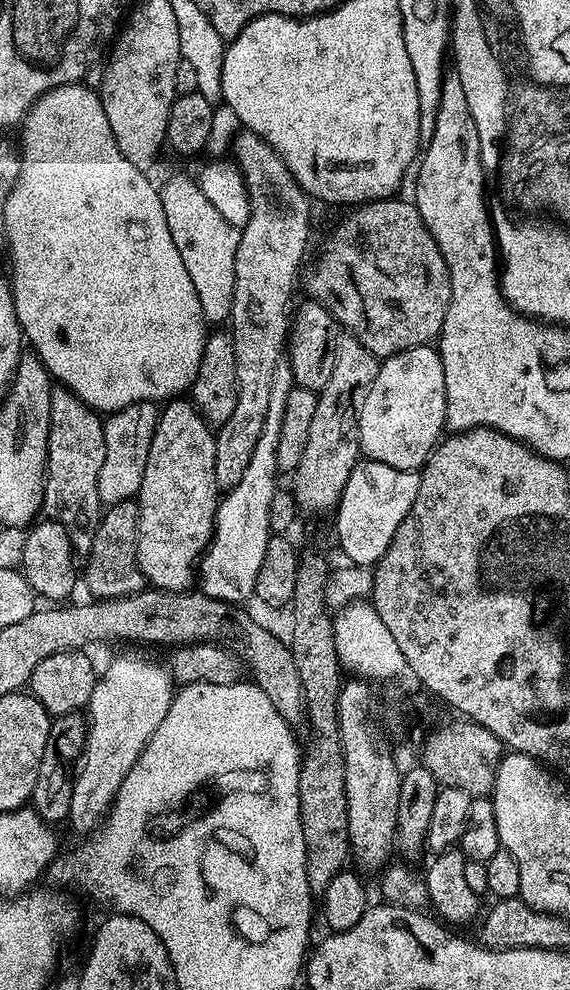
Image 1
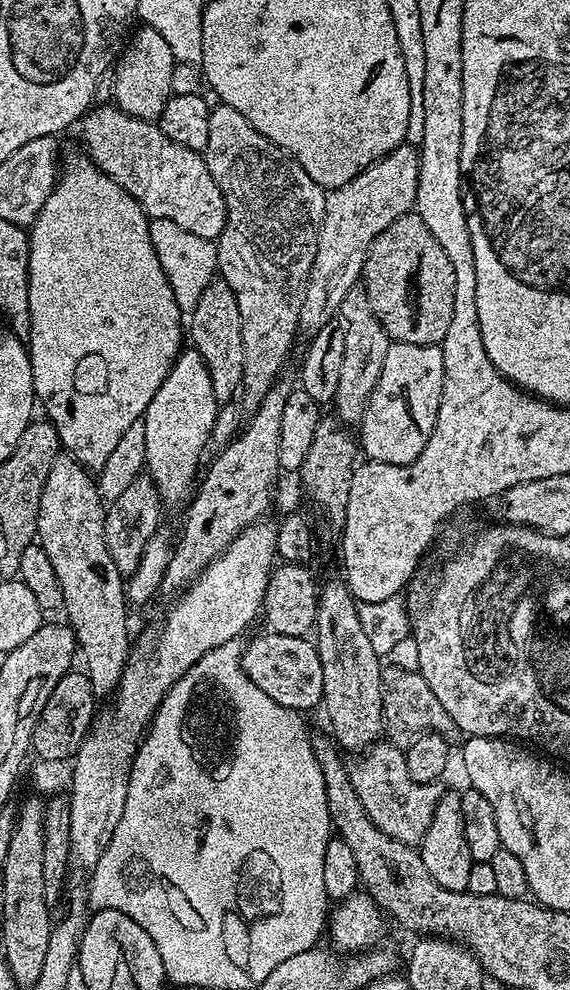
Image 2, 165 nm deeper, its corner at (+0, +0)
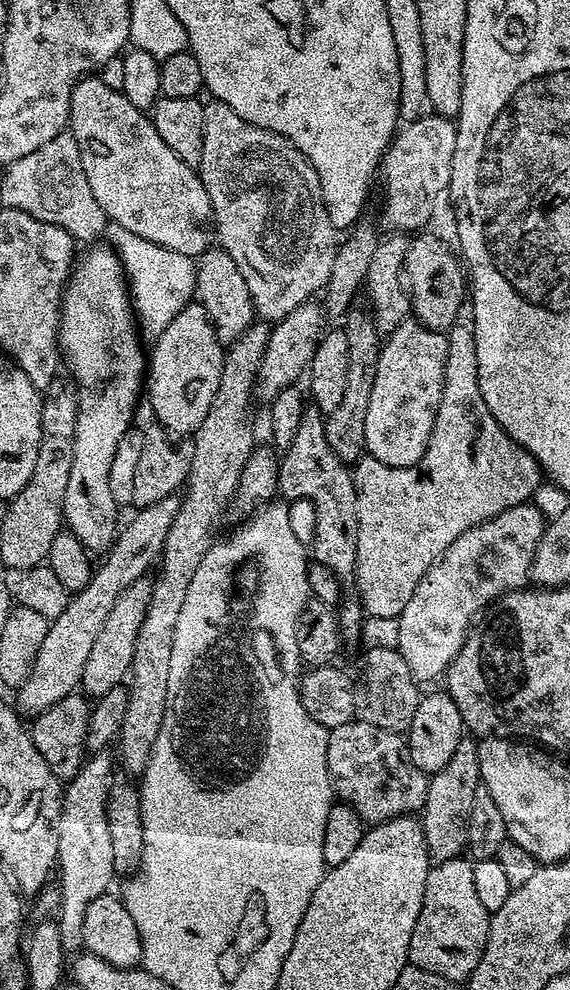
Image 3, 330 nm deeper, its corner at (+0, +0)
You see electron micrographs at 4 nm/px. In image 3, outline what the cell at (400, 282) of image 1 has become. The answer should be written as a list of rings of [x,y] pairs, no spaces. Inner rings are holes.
[[[424,234],[411,237],[402,269],[408,295],[412,297],[412,312],[427,328],[447,333],[454,318],[458,318],[458,310],[466,303],[466,268],[461,257],[438,237],[420,235]]]

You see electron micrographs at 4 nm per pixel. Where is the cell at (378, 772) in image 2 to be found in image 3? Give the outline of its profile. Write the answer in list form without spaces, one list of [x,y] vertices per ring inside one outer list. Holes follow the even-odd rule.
[[[353,718],[350,722],[346,722],[342,726],[338,726],[329,731],[328,745],[326,746],[326,766],[328,767],[330,778],[332,779],[333,793],[335,793],[343,803],[351,804],[355,812],[364,819],[365,825],[384,824],[387,820],[393,820],[399,816],[410,816],[419,813],[426,802],[429,777],[422,770],[418,770],[418,766],[414,766],[414,762],[410,758],[407,739],[399,732],[391,732],[390,730],[384,730],[379,726],[372,725],[367,718]]]

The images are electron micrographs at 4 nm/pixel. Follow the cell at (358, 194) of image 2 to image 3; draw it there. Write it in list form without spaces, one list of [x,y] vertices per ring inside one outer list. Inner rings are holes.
[[[435,114],[407,121],[392,137],[382,161],[384,220],[392,227],[389,229],[400,234],[412,234],[423,229],[420,227],[435,214],[440,195],[443,197],[448,190],[455,145],[455,123]]]

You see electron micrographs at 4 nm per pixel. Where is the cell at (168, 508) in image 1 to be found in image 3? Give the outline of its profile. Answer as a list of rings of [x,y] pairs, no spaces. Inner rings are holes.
[[[199,302],[188,304],[177,314],[174,322],[162,330],[160,336],[155,337],[153,348],[150,348],[150,361],[146,366],[146,404],[152,407],[156,415],[155,423],[169,433],[195,433],[200,427],[202,418],[210,414],[210,402],[214,402],[214,394],[218,394],[218,378],[222,378],[225,345],[214,334],[214,326],[208,321],[208,315]]]

